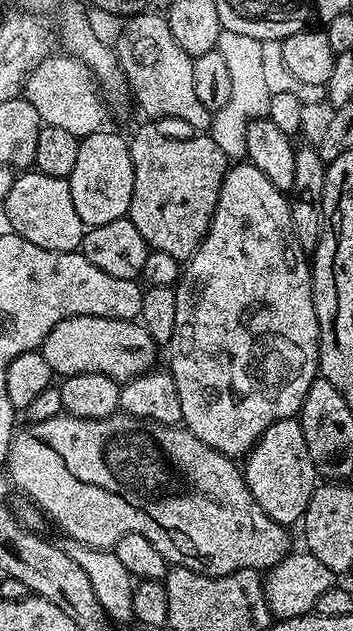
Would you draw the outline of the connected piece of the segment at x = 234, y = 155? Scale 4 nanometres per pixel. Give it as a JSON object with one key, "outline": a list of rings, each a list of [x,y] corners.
{"outline":[[[223,30],[218,37],[216,50],[221,53],[225,65],[228,66],[232,92],[228,104],[212,114],[209,134],[217,147],[227,155],[228,160],[241,161],[246,158],[247,153],[246,130],[255,119],[266,118],[272,97],[264,78],[263,41],[245,34],[233,33],[231,30]]]}

